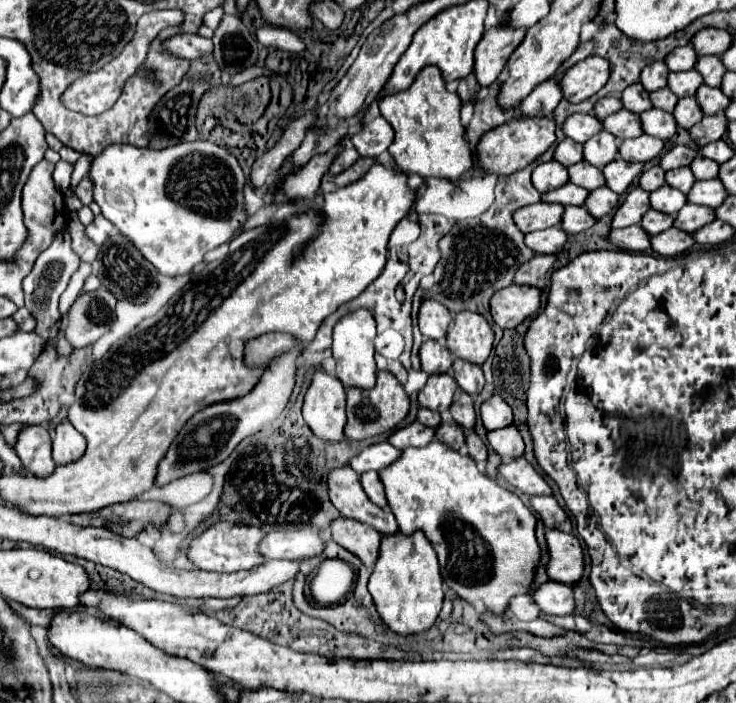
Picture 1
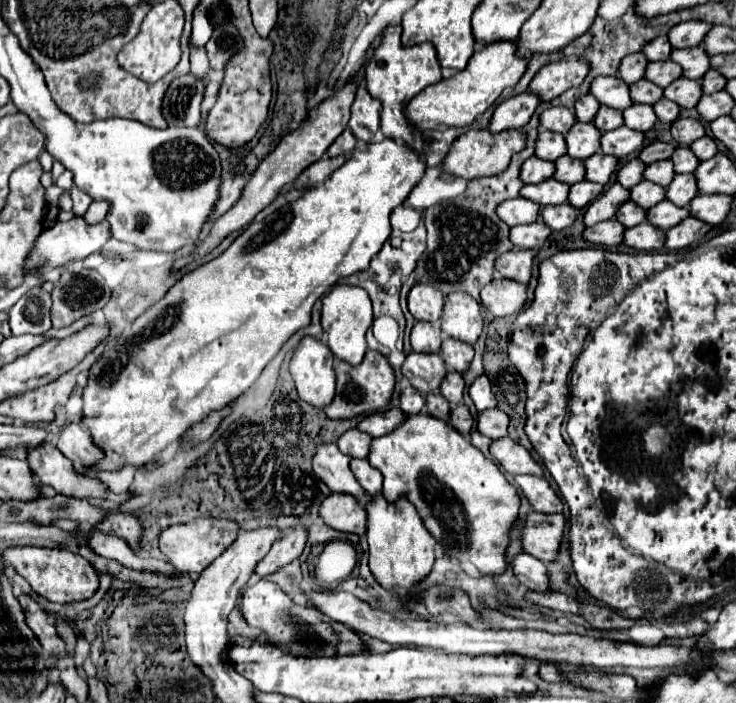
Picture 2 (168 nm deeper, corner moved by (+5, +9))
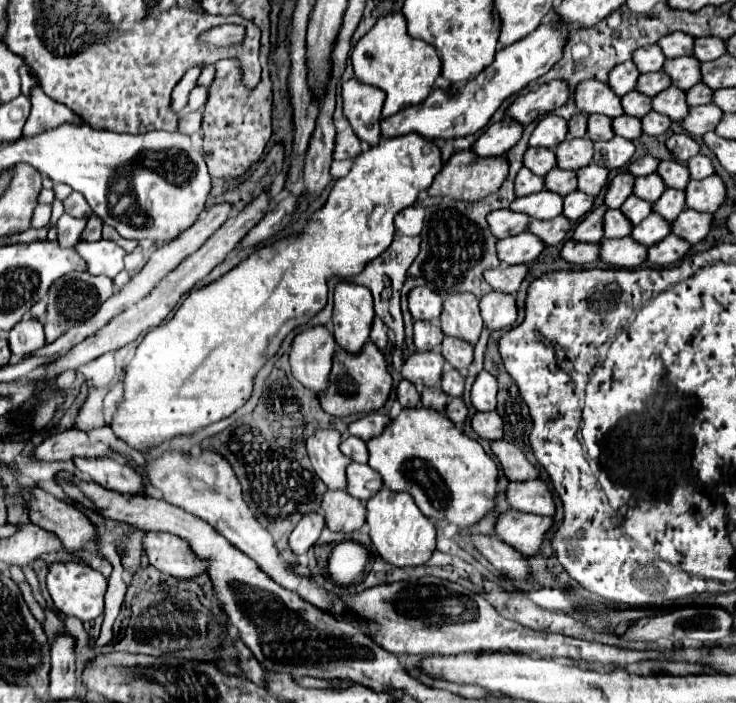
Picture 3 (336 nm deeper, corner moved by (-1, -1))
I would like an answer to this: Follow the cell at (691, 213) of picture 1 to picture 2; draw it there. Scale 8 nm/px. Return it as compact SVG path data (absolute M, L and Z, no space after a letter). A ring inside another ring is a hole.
M663 200L657 206L647 210L647 222L653 226L659 226L663 230L677 226L687 216L689 216L689 208L679 208L675 204L671 204L671 200Z

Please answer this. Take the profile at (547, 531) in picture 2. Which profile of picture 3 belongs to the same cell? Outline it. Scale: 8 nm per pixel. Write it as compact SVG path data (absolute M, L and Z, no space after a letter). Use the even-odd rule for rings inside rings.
M507 510L497 516L495 534L519 550L523 556L531 556L539 550L545 532L551 528L553 520L549 516L525 514L517 510Z

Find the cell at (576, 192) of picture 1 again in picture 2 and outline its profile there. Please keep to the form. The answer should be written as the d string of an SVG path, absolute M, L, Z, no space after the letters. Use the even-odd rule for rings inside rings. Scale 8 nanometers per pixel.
M549 178L545 182L539 182L539 184L527 184L521 188L521 196L527 198L527 200L533 200L541 206L547 206L547 204L563 204L567 202L569 198L569 184L567 182L559 182L555 178Z

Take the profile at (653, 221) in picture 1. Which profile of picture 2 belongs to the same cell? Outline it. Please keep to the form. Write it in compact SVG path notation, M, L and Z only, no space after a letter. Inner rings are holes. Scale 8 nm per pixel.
M629 200L629 202L625 202L625 204L619 208L619 212L617 212L615 218L617 218L621 224L625 224L627 228L631 228L631 226L643 224L643 222L647 220L647 210L643 210L641 206L637 206L637 204L633 204L633 202Z

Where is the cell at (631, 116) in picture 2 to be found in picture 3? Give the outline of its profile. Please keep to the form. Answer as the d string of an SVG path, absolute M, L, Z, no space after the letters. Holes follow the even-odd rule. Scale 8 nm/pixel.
M617 116L613 118L613 132L621 138L627 138L627 140L635 140L641 136L641 120L639 118L633 118L633 116Z

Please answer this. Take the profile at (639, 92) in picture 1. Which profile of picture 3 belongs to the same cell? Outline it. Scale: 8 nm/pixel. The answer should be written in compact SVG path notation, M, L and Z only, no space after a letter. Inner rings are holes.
M583 80L577 84L573 98L575 98L575 106L587 114L597 112L597 114L605 114L609 118L623 114L621 98L615 96L613 90L609 90L609 86L605 82Z

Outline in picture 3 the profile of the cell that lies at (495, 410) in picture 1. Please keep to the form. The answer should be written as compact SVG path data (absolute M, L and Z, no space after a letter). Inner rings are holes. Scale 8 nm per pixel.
M481 370L473 382L473 388L471 388L471 402L473 402L475 410L479 410L479 412L495 410L495 404L497 404L495 396L497 396L495 376Z

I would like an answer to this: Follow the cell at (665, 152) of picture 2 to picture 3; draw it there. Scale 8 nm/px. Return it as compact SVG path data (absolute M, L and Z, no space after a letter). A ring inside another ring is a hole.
M643 156L643 158L635 160L635 162L631 162L631 164L627 166L627 170L629 170L629 174L633 174L633 176L647 176L647 174L653 174L653 170L657 168L657 162L659 162L659 160L655 160L653 156Z

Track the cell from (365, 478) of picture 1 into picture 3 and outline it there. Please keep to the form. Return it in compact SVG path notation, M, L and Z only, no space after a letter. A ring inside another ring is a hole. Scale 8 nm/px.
M351 462L347 466L347 486L345 486L345 490L349 494L353 494L355 498L367 502L381 488L383 488L381 476L369 464Z

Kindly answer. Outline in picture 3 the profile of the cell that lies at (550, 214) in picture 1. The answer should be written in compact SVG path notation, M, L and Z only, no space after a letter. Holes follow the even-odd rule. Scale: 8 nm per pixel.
M505 208L505 210L489 212L487 222L489 222L489 228L495 238L507 238L507 236L515 236L515 234L525 232L529 218L525 214L517 214L513 210Z

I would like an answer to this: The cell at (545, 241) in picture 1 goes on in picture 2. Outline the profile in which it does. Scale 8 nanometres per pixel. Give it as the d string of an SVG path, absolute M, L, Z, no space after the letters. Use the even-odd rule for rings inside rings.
M537 220L533 224L525 224L525 226L513 226L511 228L511 242L515 244L515 248L541 248L543 242L549 238L551 228L547 228L547 224L543 224L543 220Z

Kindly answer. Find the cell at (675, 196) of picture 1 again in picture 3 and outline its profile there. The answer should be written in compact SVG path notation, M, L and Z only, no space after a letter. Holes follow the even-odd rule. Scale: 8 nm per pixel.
M629 196L629 198L621 204L619 210L623 212L623 216L625 216L633 226L637 226L637 224L639 224L643 218L647 218L647 214L651 212L651 204L645 202L645 200L641 200L641 198L637 198L637 196Z

